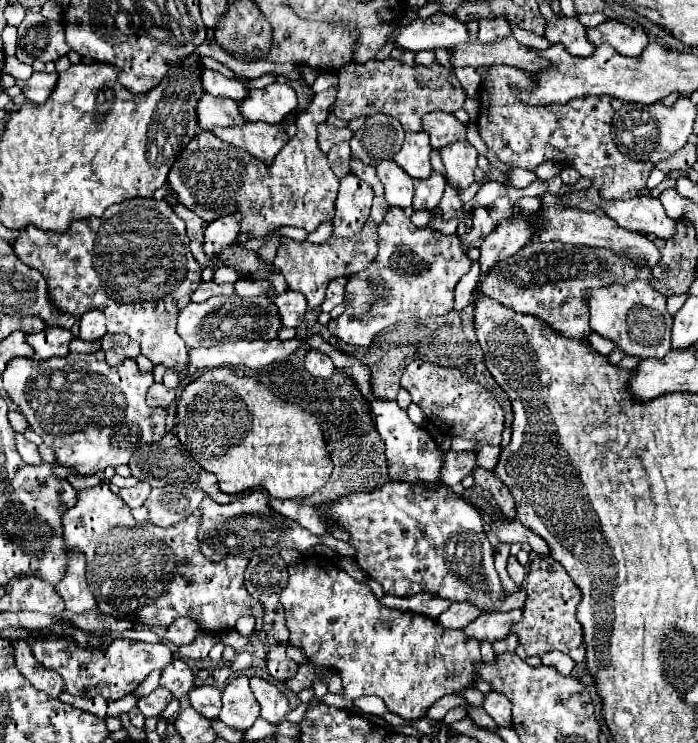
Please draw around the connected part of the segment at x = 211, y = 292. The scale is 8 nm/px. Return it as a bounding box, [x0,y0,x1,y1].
[194,282,232,302]

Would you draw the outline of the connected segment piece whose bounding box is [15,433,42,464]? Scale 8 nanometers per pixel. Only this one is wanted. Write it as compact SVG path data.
M15 433L16 448L18 453L21 455L24 462L30 462L30 464L38 464L42 462L40 460L40 454L38 454L38 446L28 442L23 434Z

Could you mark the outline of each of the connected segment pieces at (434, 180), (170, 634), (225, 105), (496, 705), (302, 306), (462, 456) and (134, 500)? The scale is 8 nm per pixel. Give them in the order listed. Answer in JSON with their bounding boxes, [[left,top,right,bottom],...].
[[414,170,446,210],[166,618,200,646],[196,92,244,130],[486,694,512,726],[274,290,306,328],[442,452,474,486],[120,482,150,508]]

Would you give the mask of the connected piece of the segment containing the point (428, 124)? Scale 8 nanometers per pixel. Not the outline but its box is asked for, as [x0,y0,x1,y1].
[422,112,466,148]

